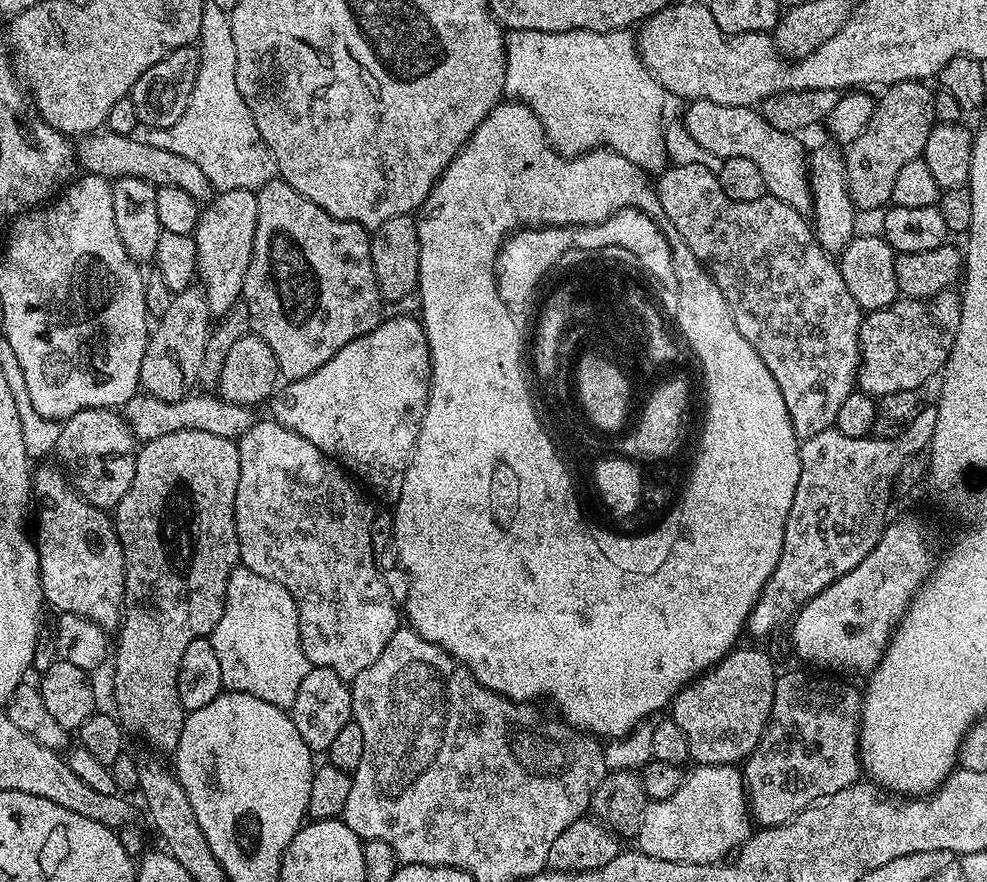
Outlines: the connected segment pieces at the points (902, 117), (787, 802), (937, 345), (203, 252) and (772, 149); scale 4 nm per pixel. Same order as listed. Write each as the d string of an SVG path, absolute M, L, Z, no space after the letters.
M918 80L887 85L883 89L884 97L876 100L870 126L866 126L866 130L862 130L862 134L847 145L844 152L846 182L857 209L883 209L891 201L898 170L912 159L923 157L926 138L930 138L930 130L937 123L933 89L928 86Z
M784 672L776 677L776 693L772 718L769 720L758 746L742 764L742 775L750 815L757 825L773 828L792 820L818 798L838 794L838 790L857 783L862 776L860 762L860 706L861 689L852 684L835 684L824 674Z
M956 290L940 292L929 300L898 298L882 310L867 313L860 321L859 391L873 398L898 390L916 392L932 375L935 377L948 361L948 351L958 334L960 298Z
M250 188L220 192L201 211L194 233L197 250L196 274L199 287L208 303L208 311L213 317L224 316L226 310L230 310L230 306L241 299L246 270L252 257L257 222L256 192Z
M693 100L684 112L684 128L688 136L704 152L720 156L721 161L730 158L746 158L758 166L766 182L768 195L786 202L795 212L808 214L812 211L812 183L808 180L806 148L799 135L783 132L770 122L755 107L739 108L722 106L709 100Z

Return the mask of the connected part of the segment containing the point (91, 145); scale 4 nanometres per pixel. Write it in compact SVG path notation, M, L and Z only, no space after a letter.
M97 130L84 134L75 141L74 160L77 165L84 167L83 171L89 176L104 176L108 180L121 180L123 176L142 178L157 188L175 186L177 190L186 190L190 198L198 202L208 202L213 199L214 189L210 178L202 174L197 163L173 151L162 150L147 143L144 138L135 135L119 136L107 130Z

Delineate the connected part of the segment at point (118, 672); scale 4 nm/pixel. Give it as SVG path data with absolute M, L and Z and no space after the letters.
M174 430L174 434L162 434L162 438L154 438L139 445L134 466L134 482L130 482L130 490L122 494L122 502L118 502L114 509L116 533L124 547L124 610L120 618L120 627L114 636L114 659L111 661L112 696L116 699L114 712L121 725L131 735L133 732L134 735L141 736L150 747L157 748L160 752L175 753L178 738L182 738L186 715L178 698L178 666L182 666L182 653L185 652L186 646L190 646L190 642L211 637L214 626L218 626L218 618L222 618L228 579L240 564L238 530L234 518L234 498L239 469L237 441L218 438L218 434L206 434L206 430Z

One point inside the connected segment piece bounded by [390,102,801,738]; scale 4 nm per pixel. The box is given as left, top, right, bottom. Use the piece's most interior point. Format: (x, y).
(594, 530)

